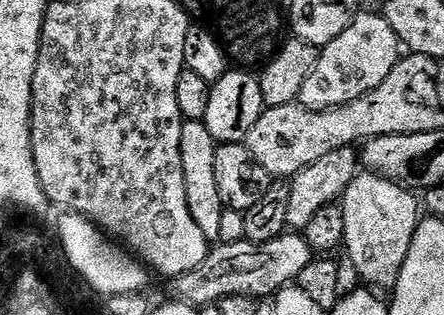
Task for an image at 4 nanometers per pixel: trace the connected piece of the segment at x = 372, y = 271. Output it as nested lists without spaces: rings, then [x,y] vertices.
[[[367,172],[355,176],[342,196],[342,245],[367,286],[390,291],[398,282],[420,220],[420,203],[415,197],[405,186]]]

